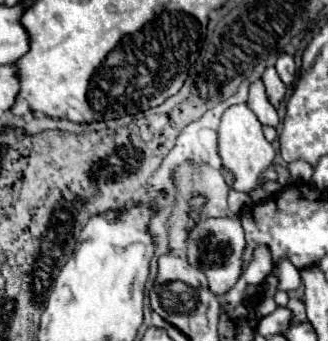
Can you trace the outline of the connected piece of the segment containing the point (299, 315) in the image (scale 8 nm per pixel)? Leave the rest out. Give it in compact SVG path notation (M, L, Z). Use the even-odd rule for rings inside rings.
M291 298L287 308L293 312L293 322L303 322L307 316L305 316L305 304L297 298Z

